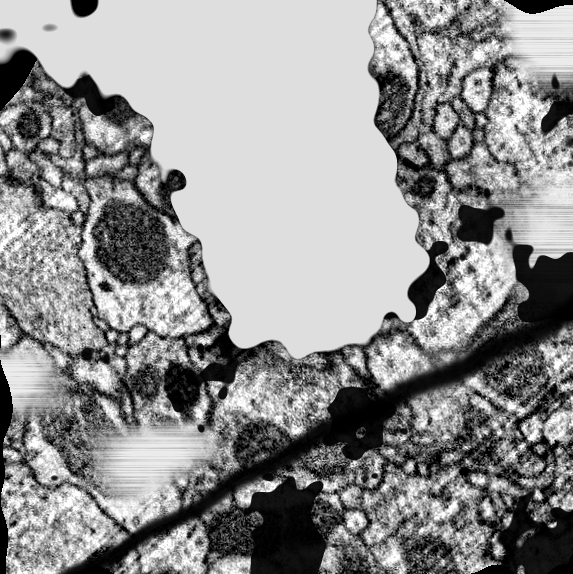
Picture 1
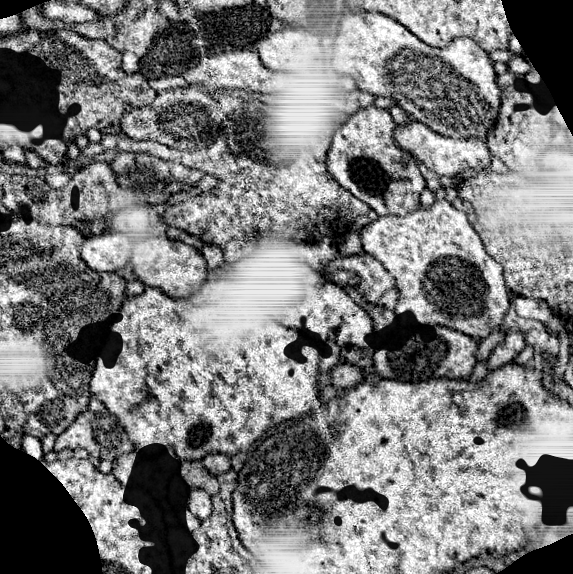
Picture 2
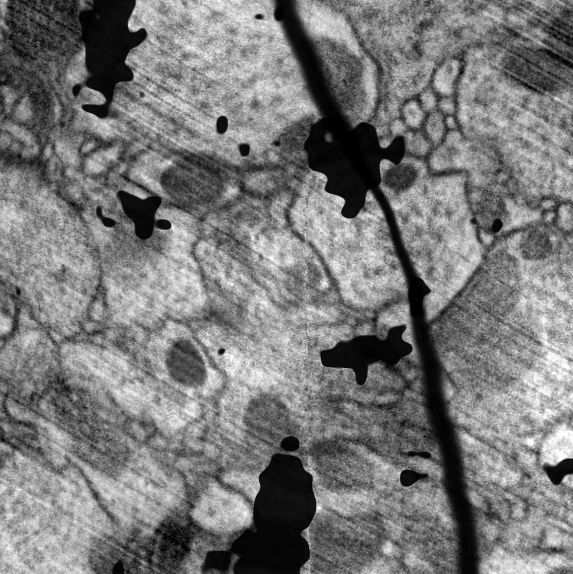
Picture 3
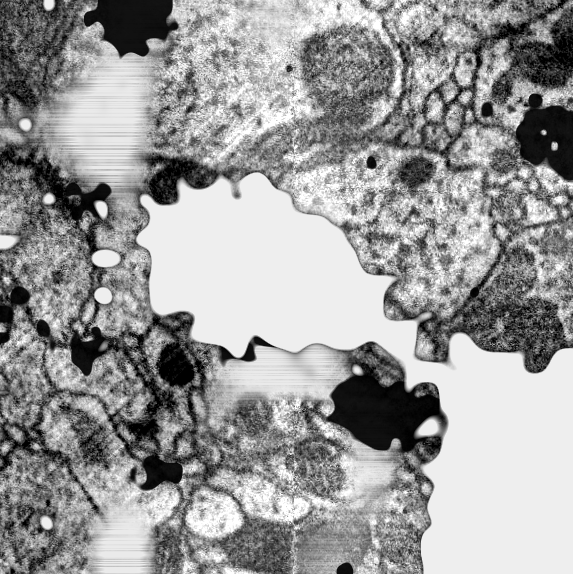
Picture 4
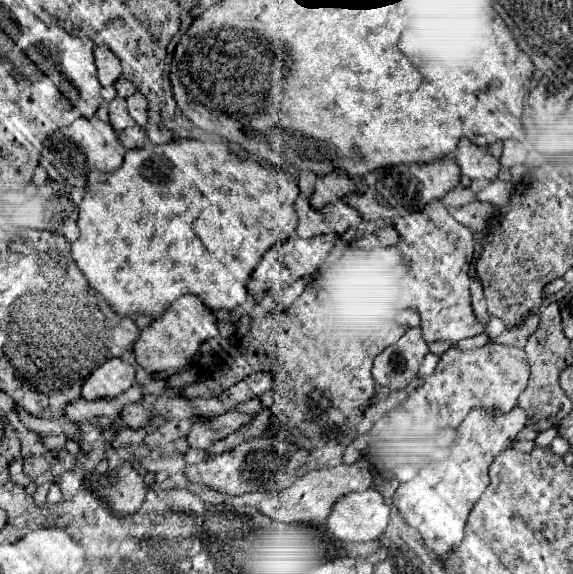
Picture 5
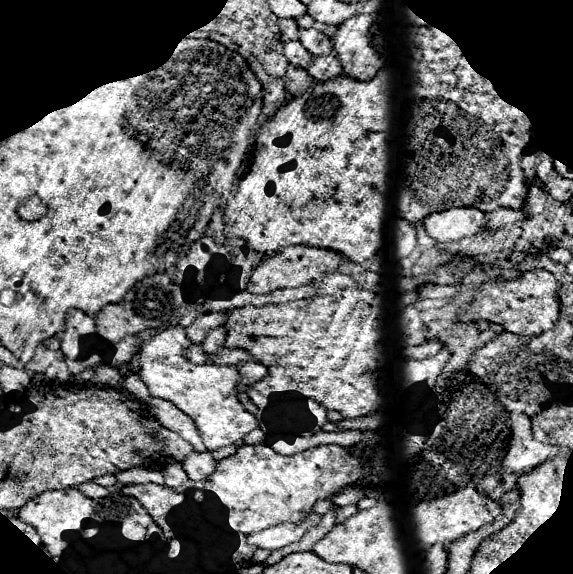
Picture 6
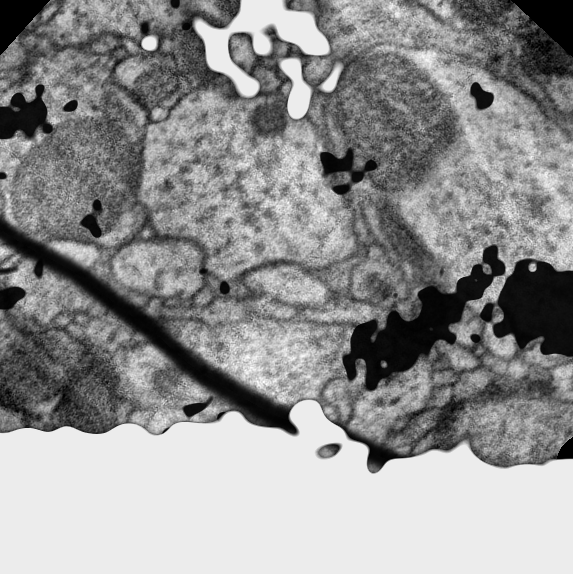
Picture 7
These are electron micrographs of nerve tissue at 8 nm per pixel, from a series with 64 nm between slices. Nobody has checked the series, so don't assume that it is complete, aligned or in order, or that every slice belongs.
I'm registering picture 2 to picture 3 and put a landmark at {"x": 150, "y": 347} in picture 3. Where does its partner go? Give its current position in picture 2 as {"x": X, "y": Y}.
{"x": 407, "y": 182}

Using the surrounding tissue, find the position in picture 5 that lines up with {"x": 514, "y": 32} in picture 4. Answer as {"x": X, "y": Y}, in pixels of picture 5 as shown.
{"x": 58, "y": 32}

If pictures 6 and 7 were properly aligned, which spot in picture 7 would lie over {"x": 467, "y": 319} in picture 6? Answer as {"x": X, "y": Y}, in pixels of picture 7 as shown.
{"x": 92, "y": 309}

